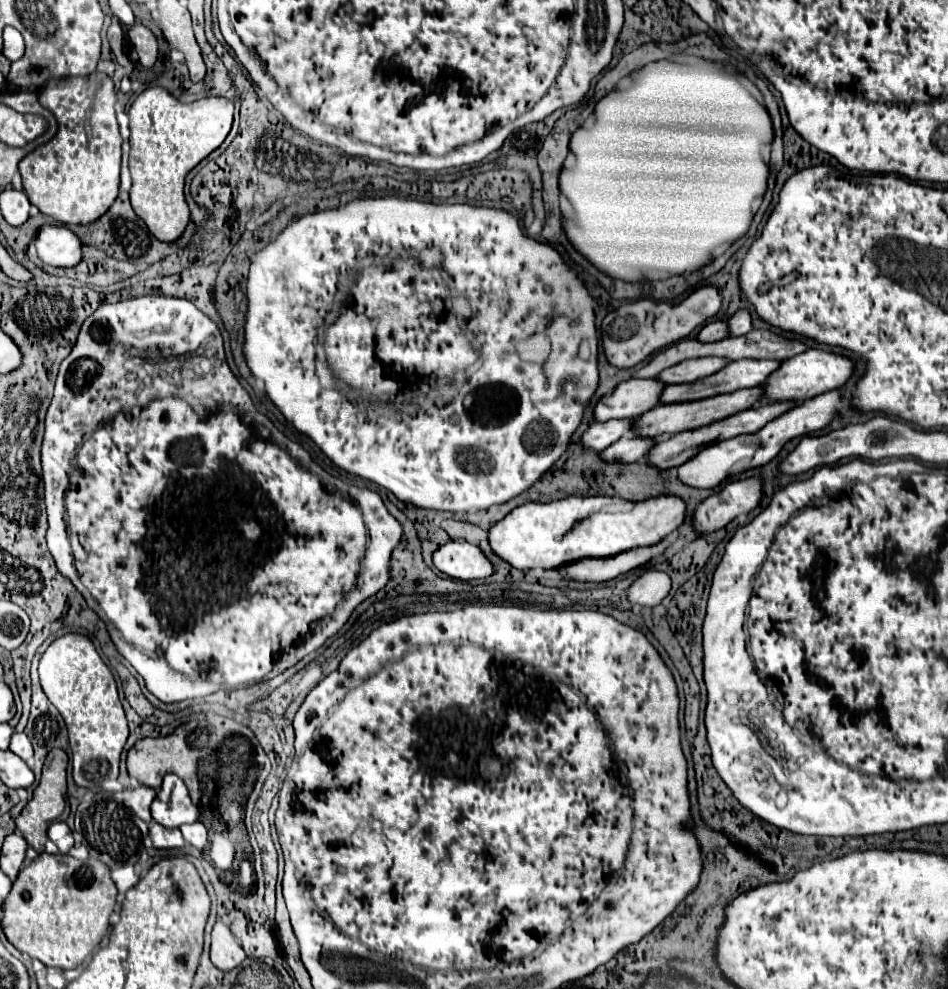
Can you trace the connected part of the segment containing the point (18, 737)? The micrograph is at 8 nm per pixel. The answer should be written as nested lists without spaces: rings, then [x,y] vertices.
[[[14,733],[12,735],[12,743],[10,743],[10,751],[14,751],[18,757],[22,757],[24,761],[28,761],[33,756],[33,747],[30,739],[26,737],[26,733]]]

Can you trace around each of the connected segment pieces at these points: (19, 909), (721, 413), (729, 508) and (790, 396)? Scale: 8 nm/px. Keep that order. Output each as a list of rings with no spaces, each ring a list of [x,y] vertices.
[[[40,853],[30,865],[26,865],[18,879],[12,885],[12,891],[8,893],[4,901],[4,933],[8,941],[21,952],[28,953],[32,959],[42,961],[46,967],[58,967],[58,969],[76,969],[84,963],[84,959],[98,947],[102,941],[110,913],[116,905],[118,889],[110,877],[110,869],[98,861],[98,859],[74,859],[70,855],[50,855]]]
[[[762,385],[758,387],[750,387],[750,389],[740,389],[734,393],[726,393],[726,395],[714,395],[708,399],[698,399],[698,401],[688,401],[688,403],[670,403],[670,405],[656,405],[654,409],[646,411],[634,425],[634,433],[642,435],[642,437],[666,437],[666,435],[674,435],[680,431],[690,431],[690,429],[698,429],[702,425],[726,419],[738,411],[750,409],[756,403],[762,401]]]
[[[746,477],[728,483],[722,493],[710,495],[694,511],[694,527],[700,533],[716,531],[742,513],[752,511],[762,499],[762,477]]]
[[[808,349],[802,355],[796,355],[792,359],[786,359],[778,371],[774,371],[766,381],[766,399],[768,401],[806,401],[816,395],[822,395],[826,391],[842,387],[854,373],[856,363],[840,353],[832,351],[820,351],[820,349]]]

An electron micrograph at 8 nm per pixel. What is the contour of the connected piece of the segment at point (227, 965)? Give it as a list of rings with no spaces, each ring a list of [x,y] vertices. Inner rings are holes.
[[[216,921],[212,929],[212,949],[210,949],[210,961],[220,971],[232,971],[246,959],[246,953],[242,945],[236,941],[232,931],[222,923]]]

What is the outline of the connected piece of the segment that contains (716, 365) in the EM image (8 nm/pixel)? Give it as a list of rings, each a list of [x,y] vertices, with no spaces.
[[[700,357],[700,359],[686,359],[670,369],[664,369],[656,379],[664,381],[666,385],[674,383],[692,383],[704,377],[710,377],[712,373],[720,371],[726,365],[726,359],[722,357]]]

